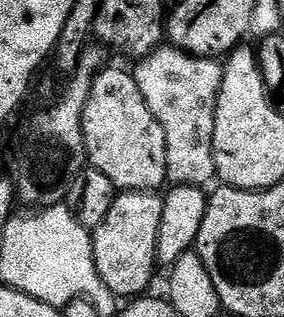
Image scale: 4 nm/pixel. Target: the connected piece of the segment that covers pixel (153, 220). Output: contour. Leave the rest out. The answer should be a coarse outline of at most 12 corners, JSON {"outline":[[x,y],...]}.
{"outline":[[122,191],[93,230],[115,298],[149,290],[162,197]]}

